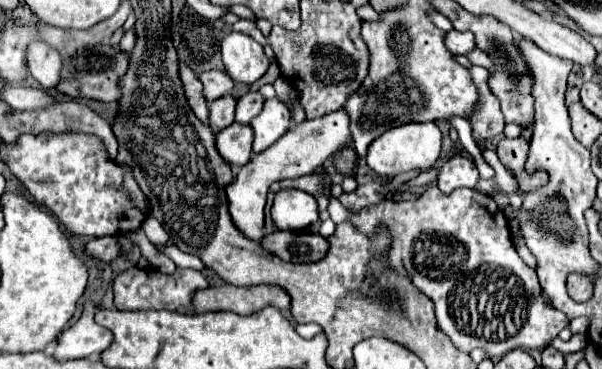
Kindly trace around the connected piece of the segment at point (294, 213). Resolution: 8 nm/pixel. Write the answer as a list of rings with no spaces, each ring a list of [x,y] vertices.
[[[285,189],[275,195],[271,217],[281,231],[303,231],[319,221],[317,201],[313,195],[299,189]]]

